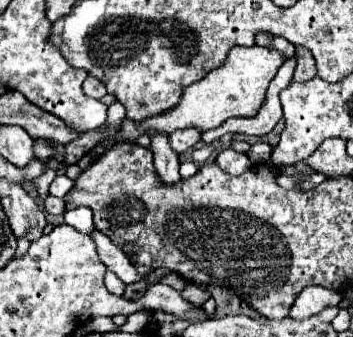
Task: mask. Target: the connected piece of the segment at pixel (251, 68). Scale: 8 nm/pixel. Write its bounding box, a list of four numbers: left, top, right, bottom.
[120,45,284,141]

